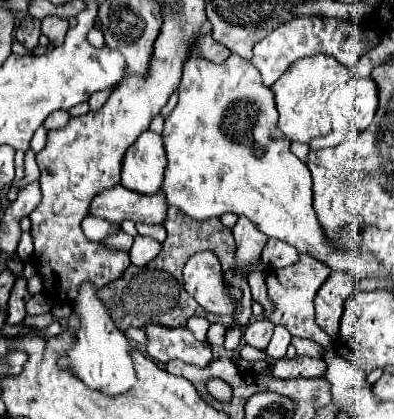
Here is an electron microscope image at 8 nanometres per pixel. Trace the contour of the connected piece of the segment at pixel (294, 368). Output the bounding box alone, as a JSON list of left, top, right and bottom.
[272,356,326,378]

